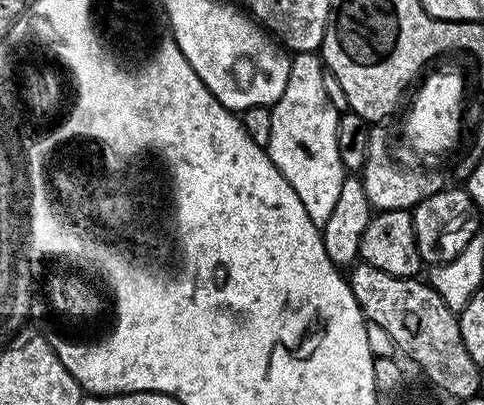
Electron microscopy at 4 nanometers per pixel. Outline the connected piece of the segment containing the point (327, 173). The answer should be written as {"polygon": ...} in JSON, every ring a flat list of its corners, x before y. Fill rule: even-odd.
{"polygon":[[296,52,291,55,291,59,286,88,275,106,271,107,270,140,266,149,278,172,282,172,290,188,294,188,298,200,302,200,302,208,306,208,306,216,310,216,310,220,316,226,324,227,337,206,338,196,341,195,342,184,346,177,342,160,338,160,338,120,341,111,336,110,327,88,324,87,326,67,321,55,316,52]]}

